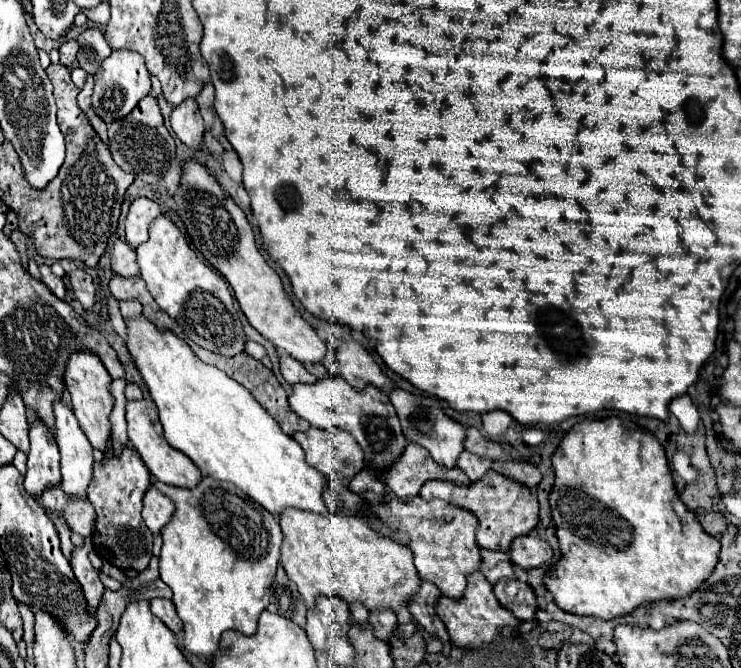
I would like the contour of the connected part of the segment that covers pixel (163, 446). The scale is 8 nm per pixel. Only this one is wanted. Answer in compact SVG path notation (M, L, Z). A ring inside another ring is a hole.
M144 397L140 401L128 401L126 419L128 419L128 437L130 437L132 447L140 453L140 457L144 459L144 465L150 469L150 473L158 481L174 485L174 487L184 487L184 489L194 489L202 481L202 473L200 473L200 469L196 469L196 465L190 461L190 457L186 457L184 453L180 453L178 449L172 449L168 445L162 423L158 419L156 403L150 397Z

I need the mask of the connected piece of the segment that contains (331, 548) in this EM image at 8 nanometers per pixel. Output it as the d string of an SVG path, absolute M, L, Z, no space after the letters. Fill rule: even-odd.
M332 507L332 515L328 517L286 509L280 517L280 527L284 533L280 563L312 611L316 611L320 595L338 597L348 605L362 603L368 611L382 607L398 611L400 607L408 607L420 589L412 551L374 533L366 521L352 519L340 507Z

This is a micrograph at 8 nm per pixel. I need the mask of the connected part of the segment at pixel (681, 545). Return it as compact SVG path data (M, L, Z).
M620 417L582 421L558 445L552 467L556 483L550 493L550 507L562 559L544 583L560 609L610 621L646 603L688 597L710 577L718 563L720 543L702 529L696 515L680 501L664 447L654 435Z

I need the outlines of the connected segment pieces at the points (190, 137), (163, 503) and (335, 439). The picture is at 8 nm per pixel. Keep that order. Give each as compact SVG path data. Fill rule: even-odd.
M184 101L184 105L174 107L172 111L172 129L176 133L176 137L190 149L200 151L204 147L204 123L198 111L198 103L192 101Z
M152 485L152 489L148 489L148 493L144 497L144 509L142 509L146 527L152 533L160 533L172 521L174 511L176 511L174 503Z
M310 427L306 433L296 433L294 439L306 453L306 463L320 469L328 477L354 477L364 469L364 453L356 439L346 431L324 431Z

